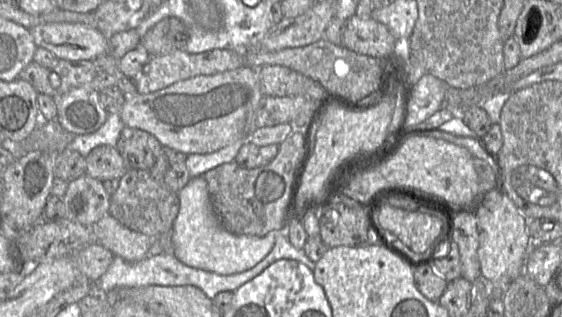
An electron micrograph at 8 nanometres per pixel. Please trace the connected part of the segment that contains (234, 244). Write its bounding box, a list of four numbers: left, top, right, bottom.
[171,176,277,275]

